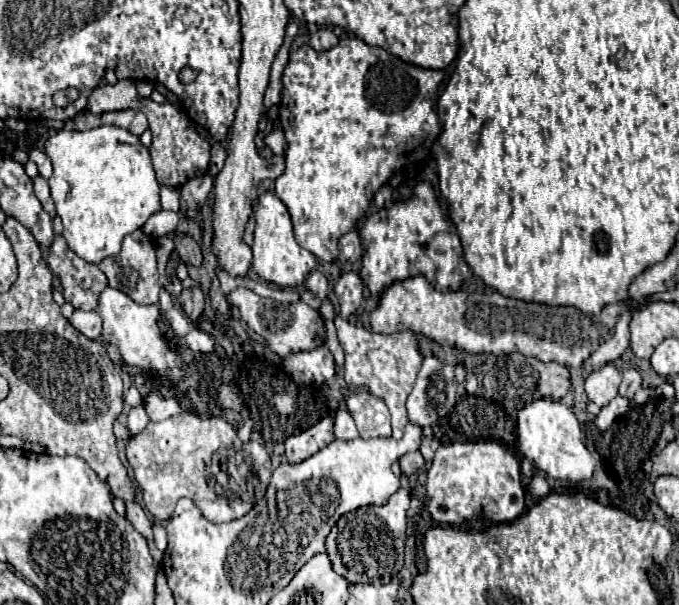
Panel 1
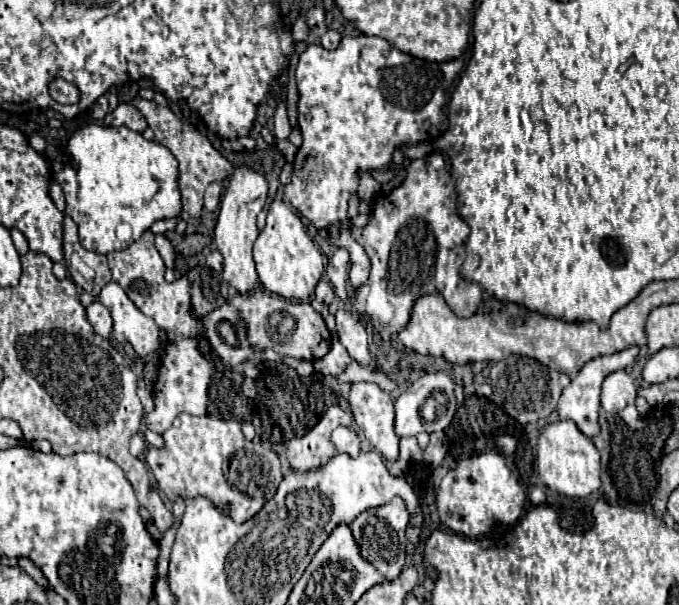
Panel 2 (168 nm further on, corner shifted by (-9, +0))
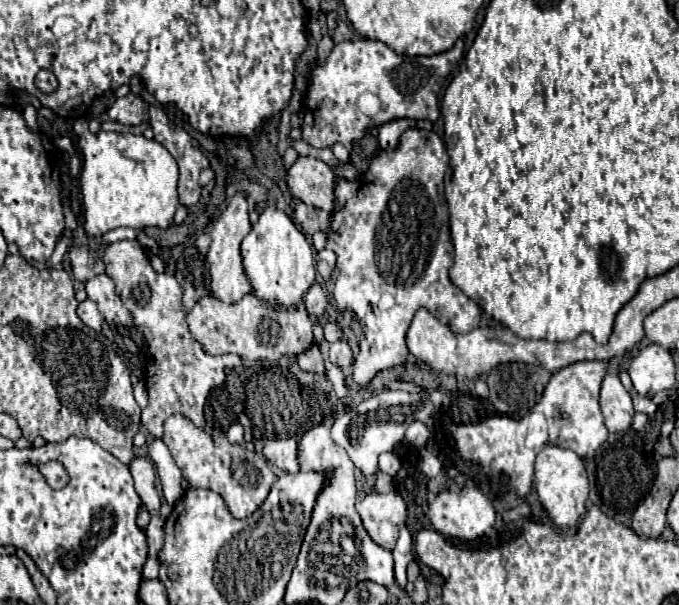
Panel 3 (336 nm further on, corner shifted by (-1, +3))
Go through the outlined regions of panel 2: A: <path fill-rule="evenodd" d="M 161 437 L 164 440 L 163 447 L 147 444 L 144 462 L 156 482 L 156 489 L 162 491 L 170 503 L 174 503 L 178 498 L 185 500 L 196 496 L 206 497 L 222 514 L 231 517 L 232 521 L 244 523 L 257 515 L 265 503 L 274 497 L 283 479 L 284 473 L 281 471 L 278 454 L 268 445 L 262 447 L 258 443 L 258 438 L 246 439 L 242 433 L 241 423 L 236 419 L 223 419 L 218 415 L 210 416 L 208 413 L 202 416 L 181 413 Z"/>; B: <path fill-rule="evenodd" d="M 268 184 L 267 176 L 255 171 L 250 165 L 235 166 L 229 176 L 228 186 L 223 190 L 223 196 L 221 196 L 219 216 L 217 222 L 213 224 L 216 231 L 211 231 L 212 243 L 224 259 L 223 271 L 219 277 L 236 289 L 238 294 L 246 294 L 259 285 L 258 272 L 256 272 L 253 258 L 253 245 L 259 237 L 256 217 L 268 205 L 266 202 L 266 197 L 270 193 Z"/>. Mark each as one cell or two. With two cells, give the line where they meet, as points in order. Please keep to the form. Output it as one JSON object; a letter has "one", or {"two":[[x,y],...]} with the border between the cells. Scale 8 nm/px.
{"A":"one","B":"one"}

